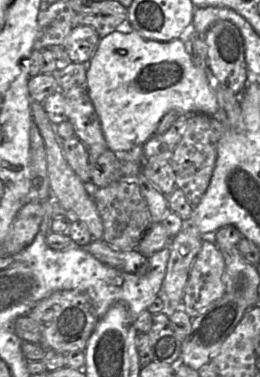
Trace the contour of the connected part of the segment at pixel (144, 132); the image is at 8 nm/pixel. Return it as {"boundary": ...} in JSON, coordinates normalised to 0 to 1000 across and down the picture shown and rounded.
{"boundary":[[[438,82],[385,103],[335,172],[331,231],[431,403],[550,385],[600,355],[612,324],[658,292],[719,308],[823,308],[842,292],[804,183],[746,172],[727,122],[696,103],[612,111],[558,103],[519,82]]]}

